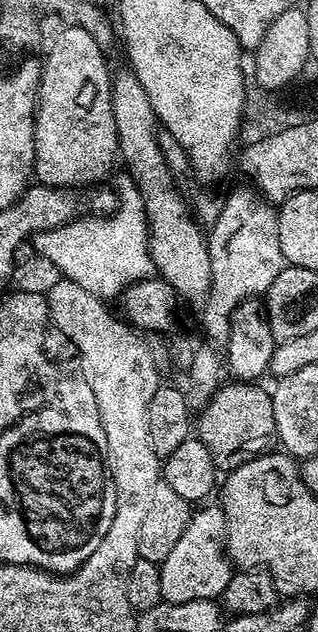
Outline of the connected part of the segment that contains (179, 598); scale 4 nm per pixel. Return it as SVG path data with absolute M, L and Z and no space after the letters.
M203 504L192 513L181 540L177 540L173 552L165 556L159 567L161 572L161 596L164 602L184 604L185 601L218 599L229 584L233 567L225 553L225 516L222 505Z

